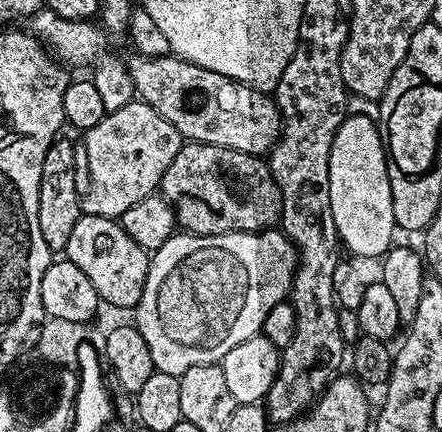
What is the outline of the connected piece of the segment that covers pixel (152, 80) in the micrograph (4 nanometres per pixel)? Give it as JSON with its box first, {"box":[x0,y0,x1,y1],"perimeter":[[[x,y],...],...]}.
{"box":[128,54,282,157],"perimeter":[[[173,54],[165,56],[131,55],[128,60],[134,79],[134,91],[143,104],[152,106],[160,118],[172,122],[187,141],[196,144],[224,146],[240,150],[240,154],[265,157],[282,132],[282,119],[278,105],[267,93],[247,84],[204,70]]]}

